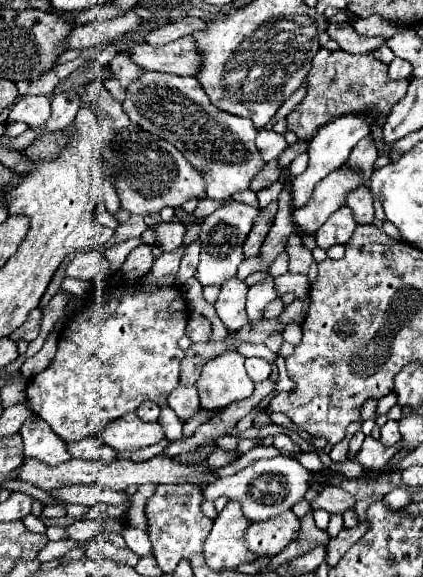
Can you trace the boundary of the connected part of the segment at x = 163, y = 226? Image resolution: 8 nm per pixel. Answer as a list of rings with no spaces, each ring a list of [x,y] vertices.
[[[161,222],[155,226],[157,232],[157,242],[161,244],[161,248],[165,252],[173,252],[175,248],[179,248],[183,244],[183,236],[187,232],[187,228],[183,224],[173,224],[173,222]]]

